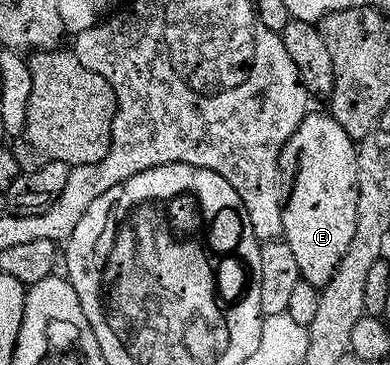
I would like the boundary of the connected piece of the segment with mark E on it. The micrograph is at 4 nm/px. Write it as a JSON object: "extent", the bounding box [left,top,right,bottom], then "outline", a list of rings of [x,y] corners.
{"extent":[278,112,358,288],"outline":[[[309,112],[298,124],[298,128],[286,140],[280,153],[280,169],[278,185],[282,195],[282,241],[294,252],[294,260],[298,263],[301,279],[311,286],[323,288],[334,276],[342,256],[346,256],[346,248],[350,248],[350,240],[354,240],[354,224],[356,223],[356,205],[358,204],[358,168],[356,167],[357,143],[346,136],[342,126],[332,118],[331,113],[315,114]]]}

